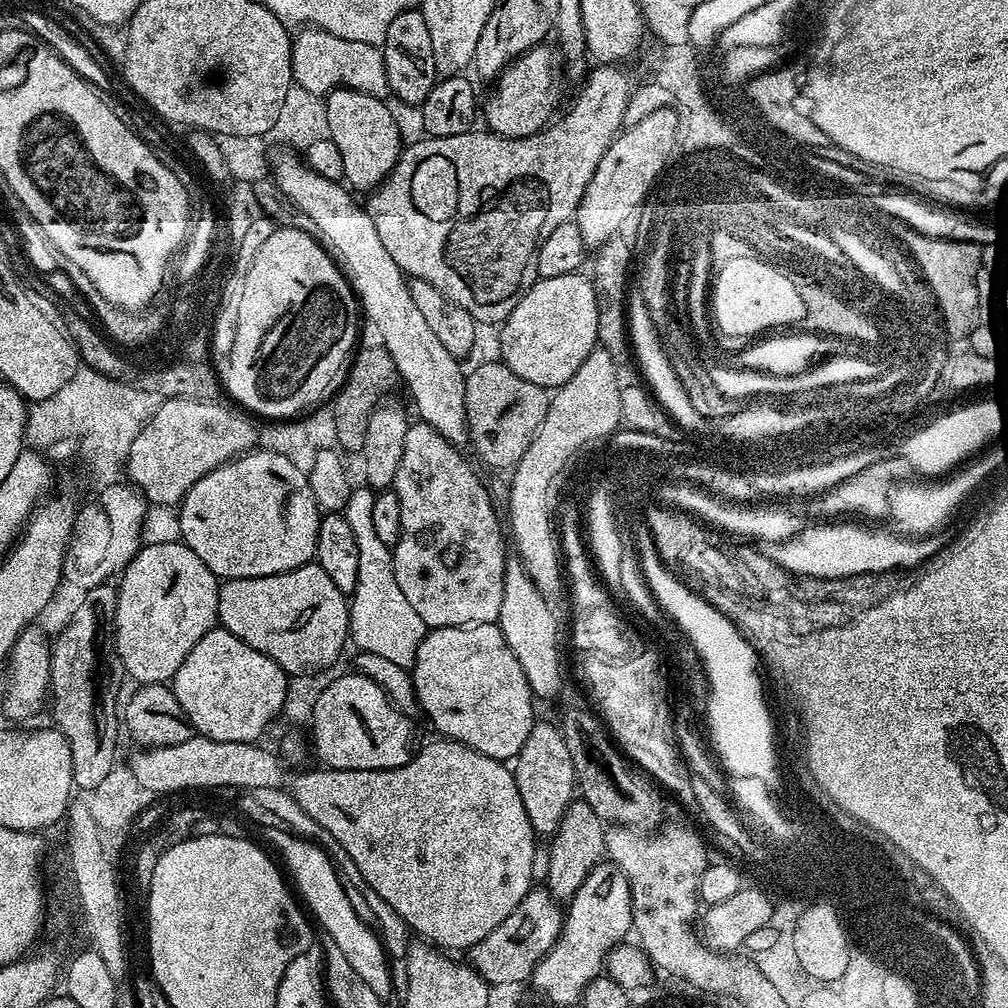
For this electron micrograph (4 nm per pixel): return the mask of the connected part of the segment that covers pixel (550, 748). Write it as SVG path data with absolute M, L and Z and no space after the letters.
M535 721L522 750L515 757L512 769L527 816L531 818L532 828L537 835L553 835L576 794L576 772L559 727L555 723Z

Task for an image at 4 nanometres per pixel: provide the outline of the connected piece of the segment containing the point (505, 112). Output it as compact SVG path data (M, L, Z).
M545 42L508 65L500 73L492 97L485 104L483 101L482 120L488 123L485 125L499 136L510 138L534 136L537 132L543 132L553 119L552 111L560 100L560 60L561 53L551 43Z

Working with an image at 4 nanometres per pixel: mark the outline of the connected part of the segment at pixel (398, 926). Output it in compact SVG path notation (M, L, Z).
M258 788L255 789L254 796L256 796L257 806L262 811L269 812L276 819L273 821L279 822L285 829L291 830L295 835L302 836L306 840L311 840L313 844L320 845L332 857L336 865L336 871L346 881L347 887L355 893L358 900L358 895L360 895L361 901L359 900L359 903L361 905L364 903L376 915L377 925L375 924L375 927L382 937L384 951L392 958L407 956L410 943L410 929L408 925L404 923L403 918L394 909L386 906L386 902L382 902L382 898L378 898L378 894L374 894L374 890L370 890L370 882L366 882L366 878L362 878L362 873L358 871L358 866L354 866L354 858L350 858L350 854L346 854L346 850L342 850L341 844L328 831L322 830L322 826L318 826L318 822L314 822L314 818L310 818L310 814L306 814L306 810L302 810L302 806L298 806L298 802L294 802L292 795L284 788Z

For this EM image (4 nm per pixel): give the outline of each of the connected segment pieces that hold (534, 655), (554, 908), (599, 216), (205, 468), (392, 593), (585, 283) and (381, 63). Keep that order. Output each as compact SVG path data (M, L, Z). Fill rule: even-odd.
M509 559L504 571L498 627L510 650L514 650L514 658L518 658L518 666L522 666L522 674L526 674L526 682L537 701L554 699L564 684L564 676L560 673L560 652L556 649L556 616L548 604L551 603L540 593L538 586L534 586L519 559Z
M540 886L533 887L532 891L526 894L526 898L518 902L514 914L510 914L510 918L502 922L502 926L494 926L494 930L490 930L490 934L481 944L470 949L471 967L475 968L489 985L524 984L536 969L539 960L555 946L564 928L564 917L561 905L553 900L551 892Z
M634 123L632 126L636 132L625 127L606 150L576 207L574 223L589 249L597 250L607 240L619 237L623 233L620 231L639 217L640 204L652 191L654 174L658 171L656 164L664 166L660 160L664 160L664 152L668 152L668 136L660 140L660 136L652 136L652 132L640 132ZM652 144L656 144L656 152L652 152Z
M164 400L160 408L142 426L138 438L134 438L134 446L130 446L130 454L126 465L126 476L138 489L141 496L151 504L179 505L184 495L210 470L243 456L245 452L257 447L257 425L252 425L245 413L238 416L226 411L226 403L196 400Z
M367 486L353 487L350 502L346 502L343 513L346 522L354 529L354 539L358 542L358 586L350 593L348 626L350 640L361 652L378 654L397 666L411 669L418 654L418 646L424 640L426 625L418 618L414 606L406 602L398 582L394 582L392 549L378 539L374 522L370 518L374 510L376 492Z
M571 272L558 278L537 279L532 289L514 306L514 310L499 325L499 359L518 378L534 382L545 390L561 388L578 366L598 346L598 306L596 291L587 275Z
M304 26L292 41L292 78L294 84L310 94L323 97L336 88L353 88L362 94L389 95L384 53L375 44L350 42L321 28Z

